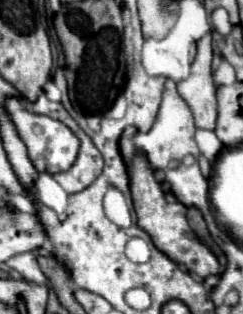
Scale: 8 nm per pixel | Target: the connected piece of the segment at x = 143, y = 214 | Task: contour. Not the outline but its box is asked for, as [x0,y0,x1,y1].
[129,155,219,277]

